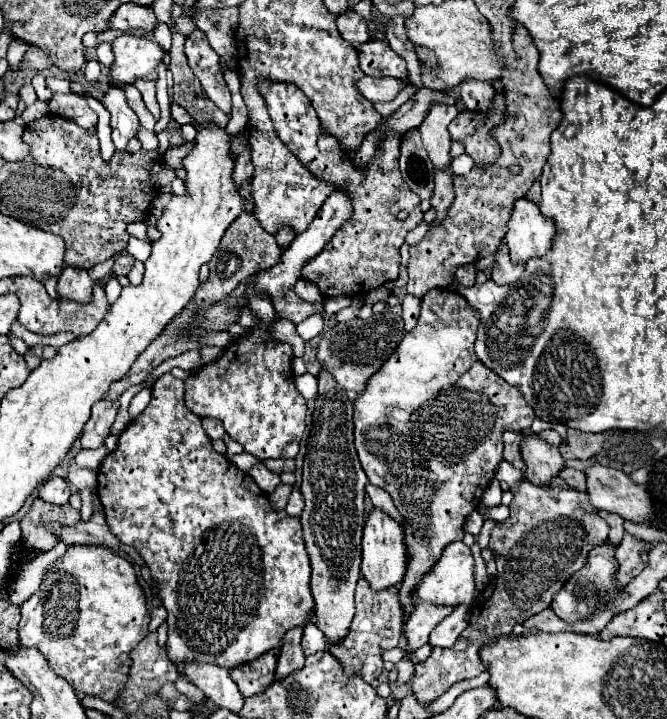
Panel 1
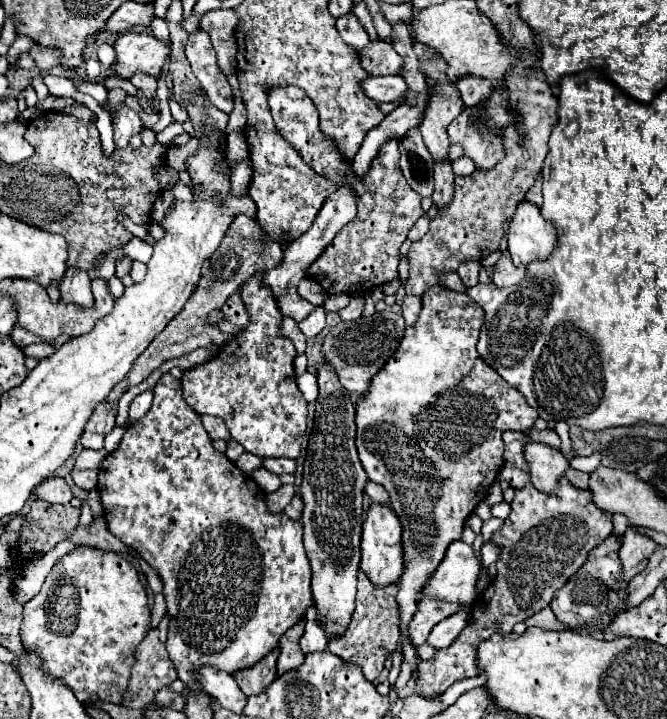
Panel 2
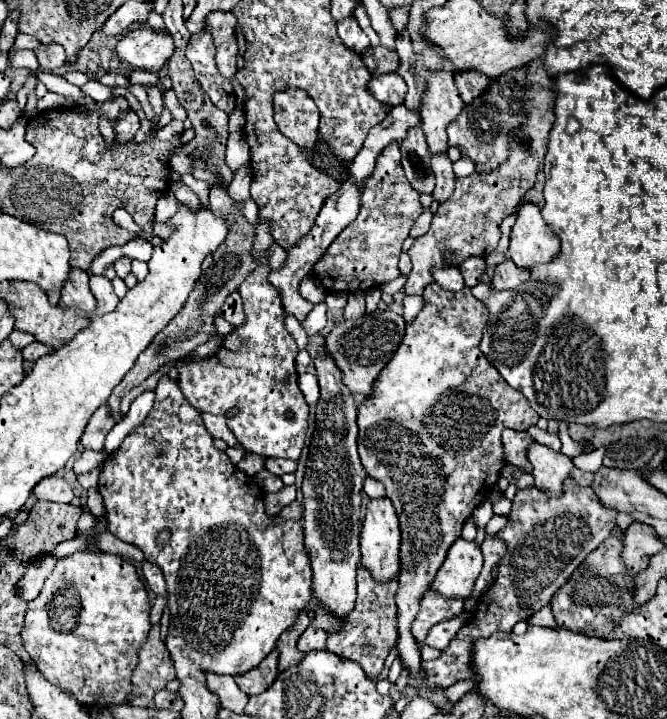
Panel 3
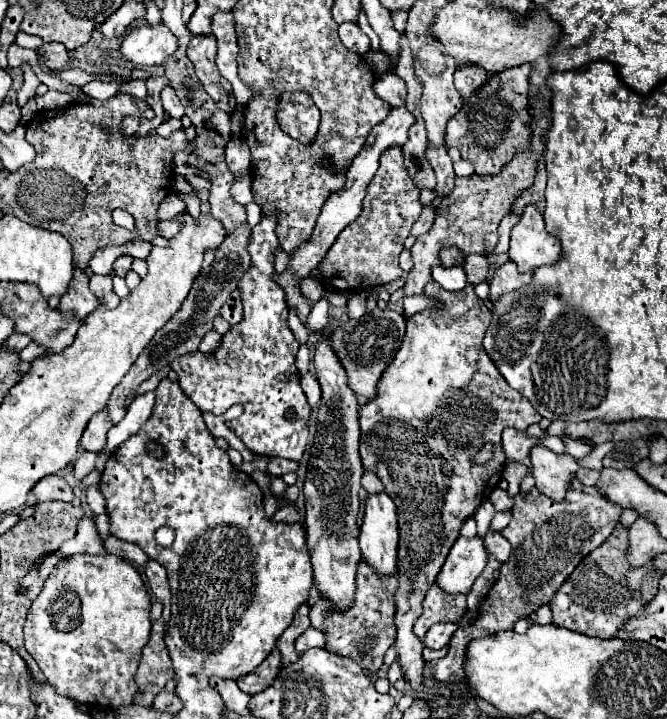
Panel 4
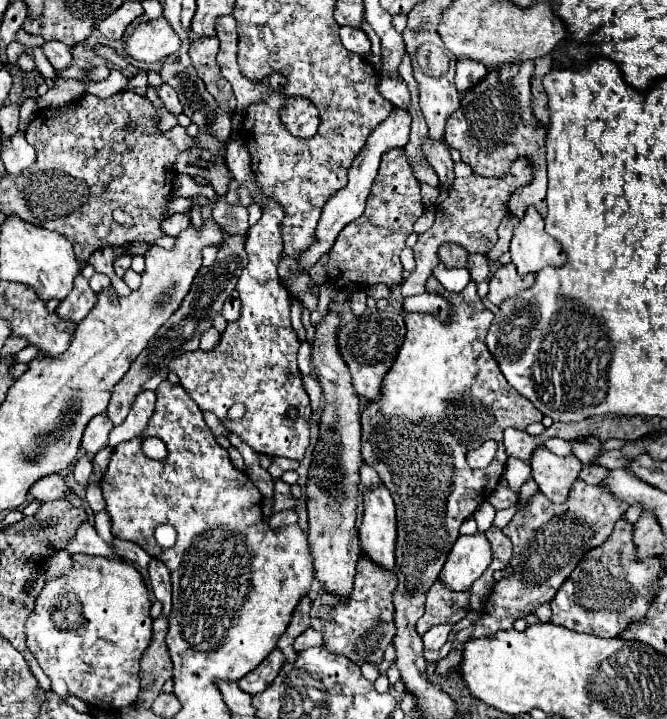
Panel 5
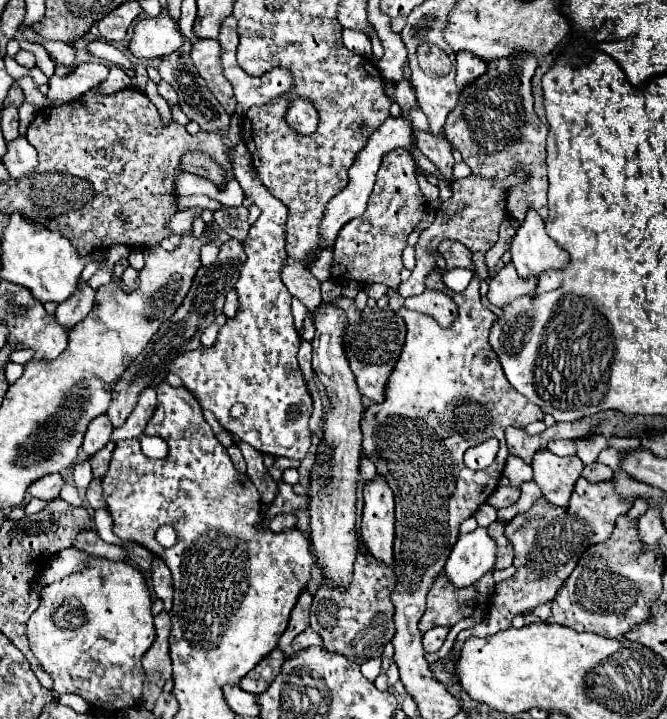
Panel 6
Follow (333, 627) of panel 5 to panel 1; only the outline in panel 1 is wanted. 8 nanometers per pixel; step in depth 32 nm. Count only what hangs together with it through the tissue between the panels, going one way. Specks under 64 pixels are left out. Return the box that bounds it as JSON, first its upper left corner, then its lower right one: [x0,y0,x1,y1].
[328,578,404,684]

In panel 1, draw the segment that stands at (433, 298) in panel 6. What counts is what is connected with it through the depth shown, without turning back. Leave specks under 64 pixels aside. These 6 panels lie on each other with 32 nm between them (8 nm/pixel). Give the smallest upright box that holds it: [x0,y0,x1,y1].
[402,294,420,332]

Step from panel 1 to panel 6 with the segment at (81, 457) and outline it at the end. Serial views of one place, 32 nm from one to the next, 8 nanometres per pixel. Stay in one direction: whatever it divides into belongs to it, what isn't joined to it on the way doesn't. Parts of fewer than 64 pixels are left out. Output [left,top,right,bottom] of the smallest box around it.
[74,458,92,490]

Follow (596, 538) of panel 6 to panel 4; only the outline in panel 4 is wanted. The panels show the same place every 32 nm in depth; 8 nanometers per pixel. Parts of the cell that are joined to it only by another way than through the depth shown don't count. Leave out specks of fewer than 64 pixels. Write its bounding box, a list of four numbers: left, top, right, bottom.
[426,480,622,684]

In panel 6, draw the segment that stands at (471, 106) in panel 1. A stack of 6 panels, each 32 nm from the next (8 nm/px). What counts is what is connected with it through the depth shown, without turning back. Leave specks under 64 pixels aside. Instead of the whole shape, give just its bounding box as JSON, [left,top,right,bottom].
[456,52,486,88]

